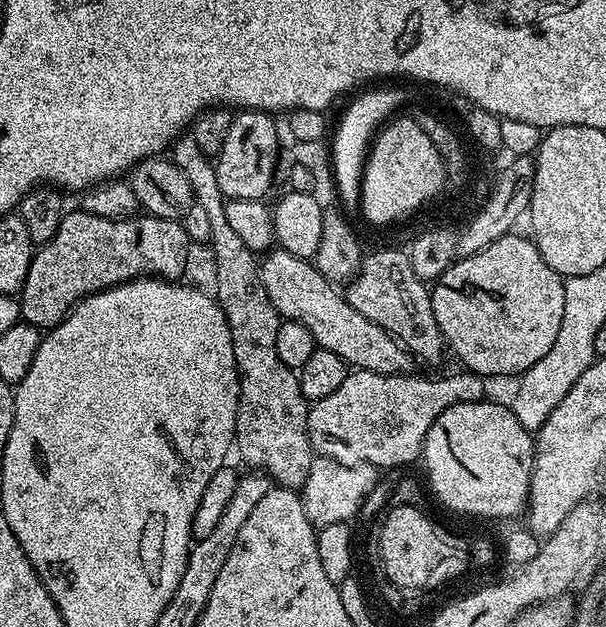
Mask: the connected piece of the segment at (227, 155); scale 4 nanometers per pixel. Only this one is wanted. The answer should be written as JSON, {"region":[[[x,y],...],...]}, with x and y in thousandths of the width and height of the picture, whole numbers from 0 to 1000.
{"region":[[[394,175],[383,183],[378,211],[371,217],[370,231],[353,257],[358,297],[365,297],[365,309],[375,319],[391,316],[417,316],[432,319],[442,309],[447,292],[454,287],[454,260],[460,255],[460,204],[454,199],[455,187],[439,179]]]}

